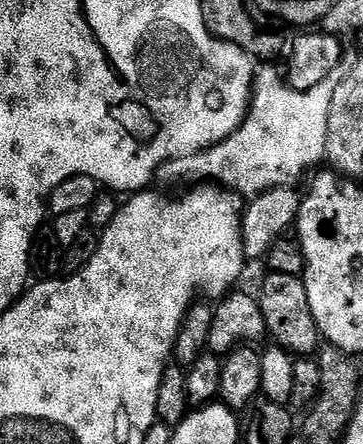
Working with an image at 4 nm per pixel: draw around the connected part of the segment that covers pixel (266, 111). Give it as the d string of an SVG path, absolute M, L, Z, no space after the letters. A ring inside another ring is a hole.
M265 64L262 70L260 67L256 71L249 115L242 120L240 128L227 136L227 140L203 152L166 162L159 171L159 178L165 182L188 184L201 184L208 180L232 190L234 194L240 194L242 199L252 200L268 190L296 187L296 182L305 173L308 175L322 165L330 83L315 84L315 88L310 90L293 90L289 87L286 75L269 65L273 64Z

